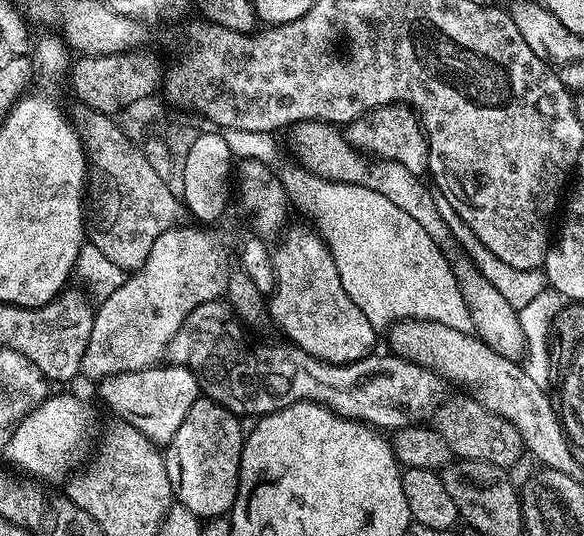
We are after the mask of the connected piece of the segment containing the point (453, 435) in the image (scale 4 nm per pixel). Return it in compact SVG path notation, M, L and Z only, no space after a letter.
M470 395L462 396L451 397L448 401L446 398L433 413L433 418L435 417L433 428L439 432L441 439L445 439L445 443L456 458L511 467L519 456L524 456L525 450L521 435L517 431L517 427L513 427L513 423L509 423L509 419L501 419L501 415L489 411Z

